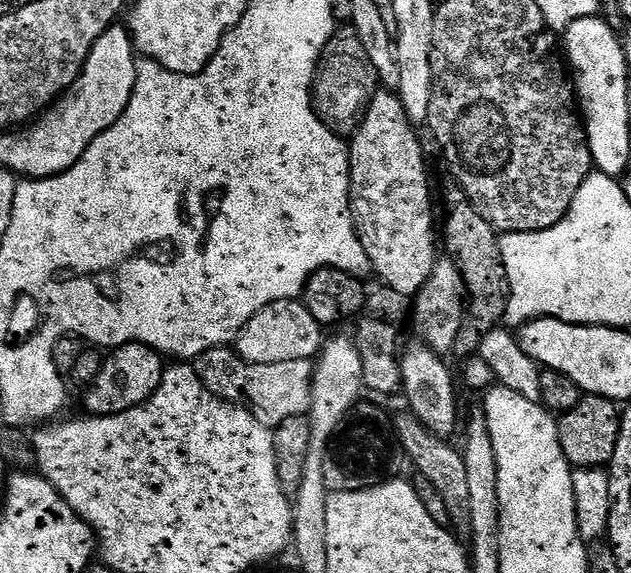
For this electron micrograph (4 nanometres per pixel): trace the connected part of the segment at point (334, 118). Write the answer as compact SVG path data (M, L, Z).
M345 24L334 29L331 40L327 40L321 59L317 62L317 73L314 74L311 83L313 108L319 120L336 134L342 136L356 134L378 89L377 73L371 60L367 60L367 51L363 49L363 43L359 41L353 25Z

